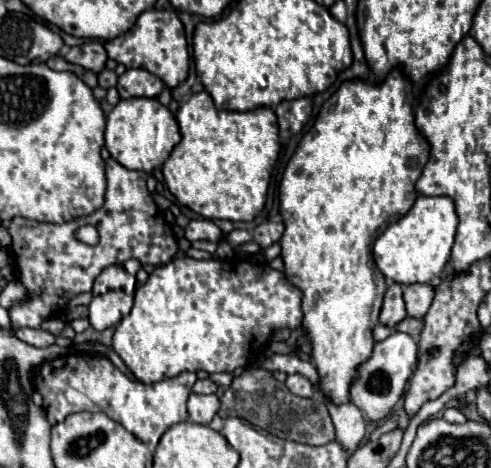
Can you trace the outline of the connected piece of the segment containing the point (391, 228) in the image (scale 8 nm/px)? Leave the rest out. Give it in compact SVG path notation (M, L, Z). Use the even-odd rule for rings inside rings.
M418 195L412 209L402 219L388 225L374 243L374 261L380 273L400 285L432 283L436 277L442 277L454 245L456 223L458 219L452 199Z

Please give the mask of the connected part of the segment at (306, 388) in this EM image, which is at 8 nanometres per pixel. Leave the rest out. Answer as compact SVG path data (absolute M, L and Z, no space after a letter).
M288 375L286 387L288 387L294 395L298 395L298 397L314 397L314 395L316 395L312 383L310 383L306 377L302 377L302 375Z

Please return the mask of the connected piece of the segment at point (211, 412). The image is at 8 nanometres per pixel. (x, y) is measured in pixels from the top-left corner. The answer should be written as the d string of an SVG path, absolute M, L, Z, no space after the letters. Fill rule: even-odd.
M192 393L188 399L188 417L194 423L208 425L220 407L220 399L216 395L198 395Z

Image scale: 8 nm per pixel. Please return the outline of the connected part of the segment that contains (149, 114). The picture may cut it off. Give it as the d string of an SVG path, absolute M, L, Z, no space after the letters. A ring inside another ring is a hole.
M132 97L132 99L122 99L110 111L106 119L104 137L106 137L106 149L120 165L150 173L168 159L170 151L180 141L180 131L176 117L158 99Z

